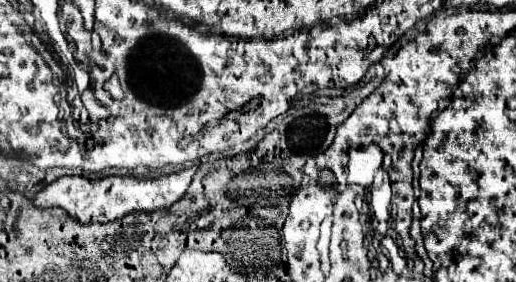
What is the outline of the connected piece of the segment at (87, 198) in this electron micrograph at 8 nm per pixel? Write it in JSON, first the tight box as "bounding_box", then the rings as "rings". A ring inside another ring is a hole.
{"bounding_box":[33,166,197,224],"rings":[[[191,166],[187,170],[181,170],[177,174],[161,176],[155,180],[141,180],[141,178],[129,178],[129,176],[111,176],[111,178],[99,178],[99,180],[87,180],[81,176],[63,176],[51,184],[47,184],[43,190],[39,190],[33,198],[33,204],[37,208],[63,208],[71,218],[75,218],[79,224],[109,224],[115,220],[121,220],[123,216],[131,212],[153,212],[163,210],[175,204],[187,190],[197,166]]]}

